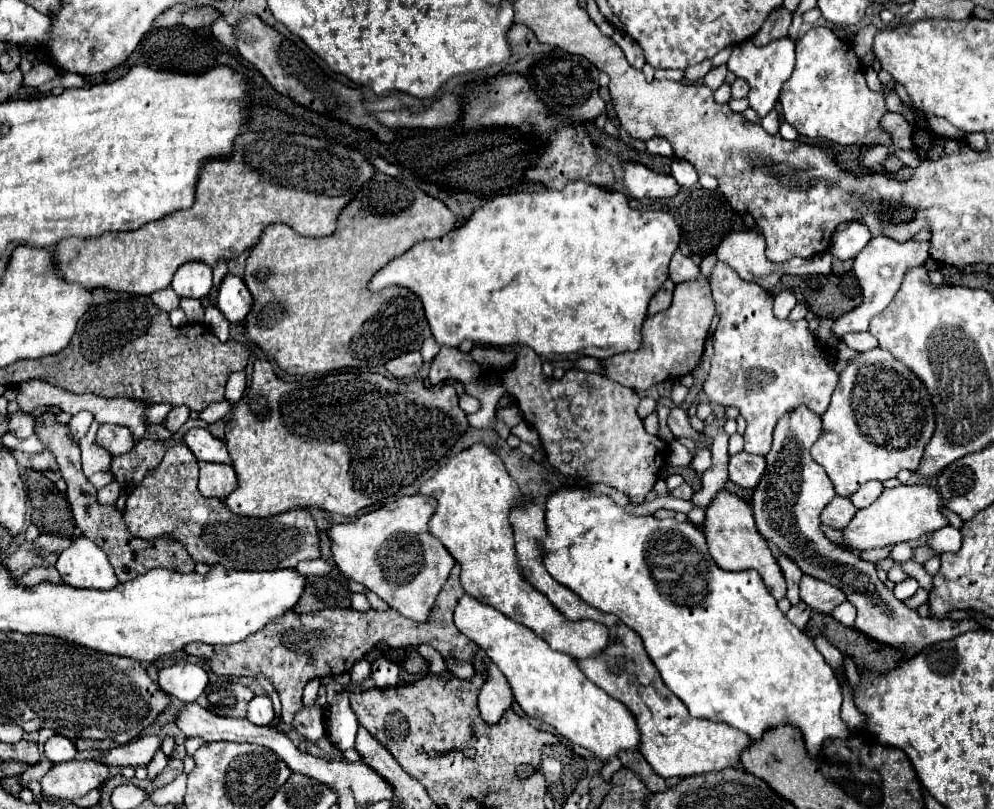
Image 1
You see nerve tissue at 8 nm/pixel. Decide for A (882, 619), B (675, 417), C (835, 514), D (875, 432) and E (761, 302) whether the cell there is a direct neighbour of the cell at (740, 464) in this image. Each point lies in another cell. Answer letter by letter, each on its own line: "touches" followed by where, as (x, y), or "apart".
A: touches (763, 473)
B: apart
C: apart
D: apart
E: touches (754, 453)

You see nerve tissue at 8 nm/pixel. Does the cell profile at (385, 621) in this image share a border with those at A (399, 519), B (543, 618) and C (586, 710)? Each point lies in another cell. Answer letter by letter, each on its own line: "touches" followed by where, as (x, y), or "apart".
A: touches (433, 605)
B: touches (459, 577)
C: touches (458, 628)

